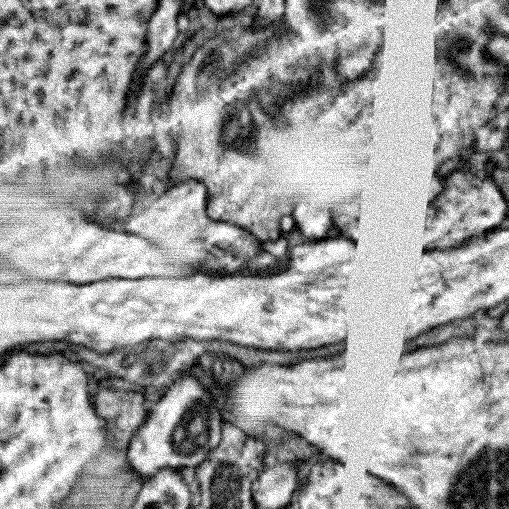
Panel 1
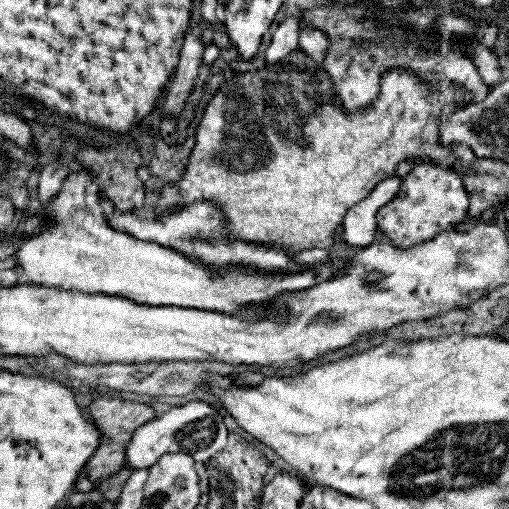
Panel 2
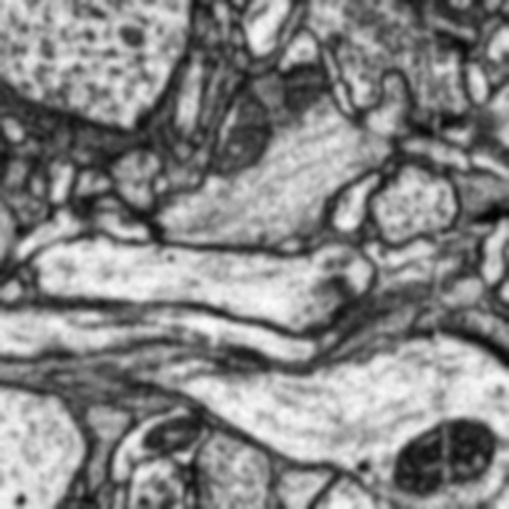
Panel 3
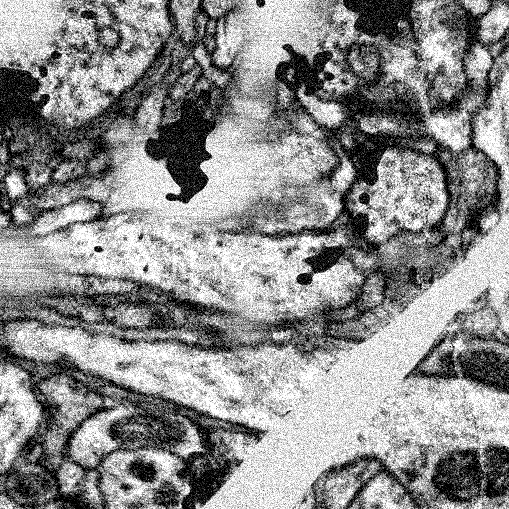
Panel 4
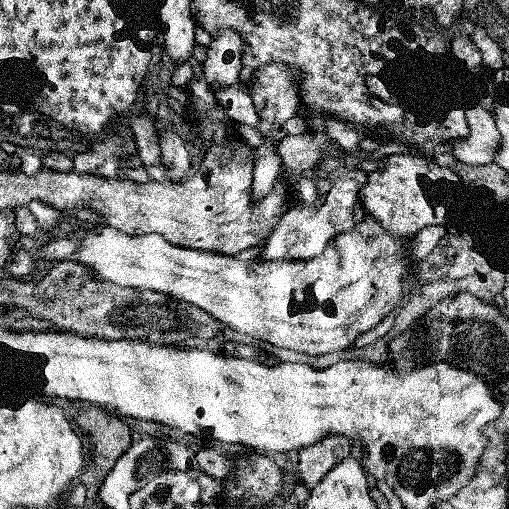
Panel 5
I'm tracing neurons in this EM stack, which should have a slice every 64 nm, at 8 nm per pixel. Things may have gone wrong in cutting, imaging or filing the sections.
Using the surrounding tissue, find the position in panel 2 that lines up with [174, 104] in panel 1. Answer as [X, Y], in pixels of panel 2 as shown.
[203, 114]

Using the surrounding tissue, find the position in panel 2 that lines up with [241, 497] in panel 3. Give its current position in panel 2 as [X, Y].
[245, 496]

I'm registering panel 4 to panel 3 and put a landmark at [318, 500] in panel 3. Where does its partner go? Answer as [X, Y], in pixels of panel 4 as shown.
[357, 504]

